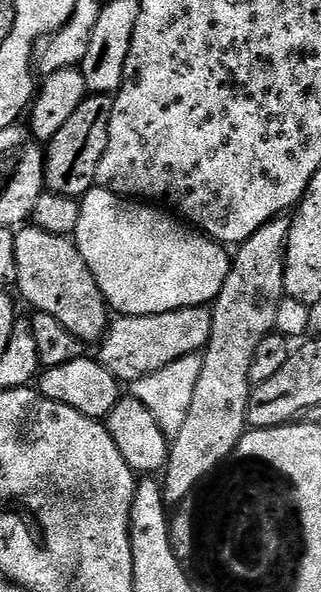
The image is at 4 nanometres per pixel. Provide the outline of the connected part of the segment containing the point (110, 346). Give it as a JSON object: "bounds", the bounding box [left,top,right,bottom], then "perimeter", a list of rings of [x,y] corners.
{"bounds":[98,305,212,384],"perimeter":[[[207,305],[187,306],[146,316],[116,316],[109,321],[98,343],[98,360],[121,383],[131,384],[142,376],[166,368],[166,364],[182,356],[203,351],[204,345],[210,340],[211,331],[212,312]]]}

